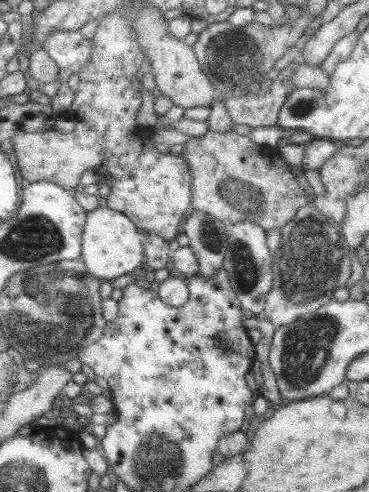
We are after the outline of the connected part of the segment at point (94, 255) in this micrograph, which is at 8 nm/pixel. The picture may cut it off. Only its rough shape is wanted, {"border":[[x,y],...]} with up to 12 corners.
{"border":[[109,205],[88,212],[81,259],[102,281],[145,261],[144,234]]}

